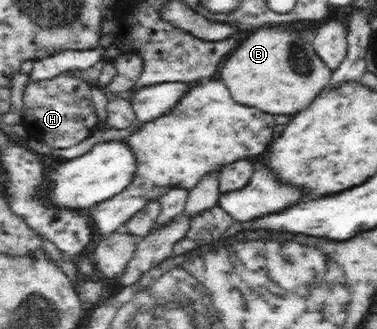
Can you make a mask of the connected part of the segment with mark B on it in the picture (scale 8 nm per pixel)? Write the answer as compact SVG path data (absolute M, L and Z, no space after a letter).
M266 25L255 33L247 33L237 45L237 49L227 57L221 67L221 81L229 88L231 97L241 105L257 107L271 115L295 115L303 111L331 83L333 70L327 68L323 60L313 50L311 40L303 38L291 27Z

